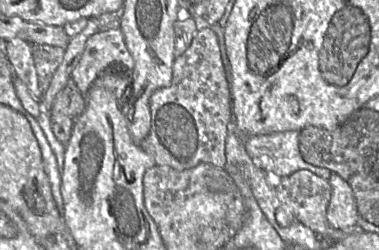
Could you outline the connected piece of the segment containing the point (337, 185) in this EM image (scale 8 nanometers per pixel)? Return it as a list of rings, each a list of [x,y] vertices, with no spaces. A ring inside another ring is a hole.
[[[338,174],[329,178],[331,199],[327,209],[327,221],[339,230],[354,230],[360,217],[351,186]]]

